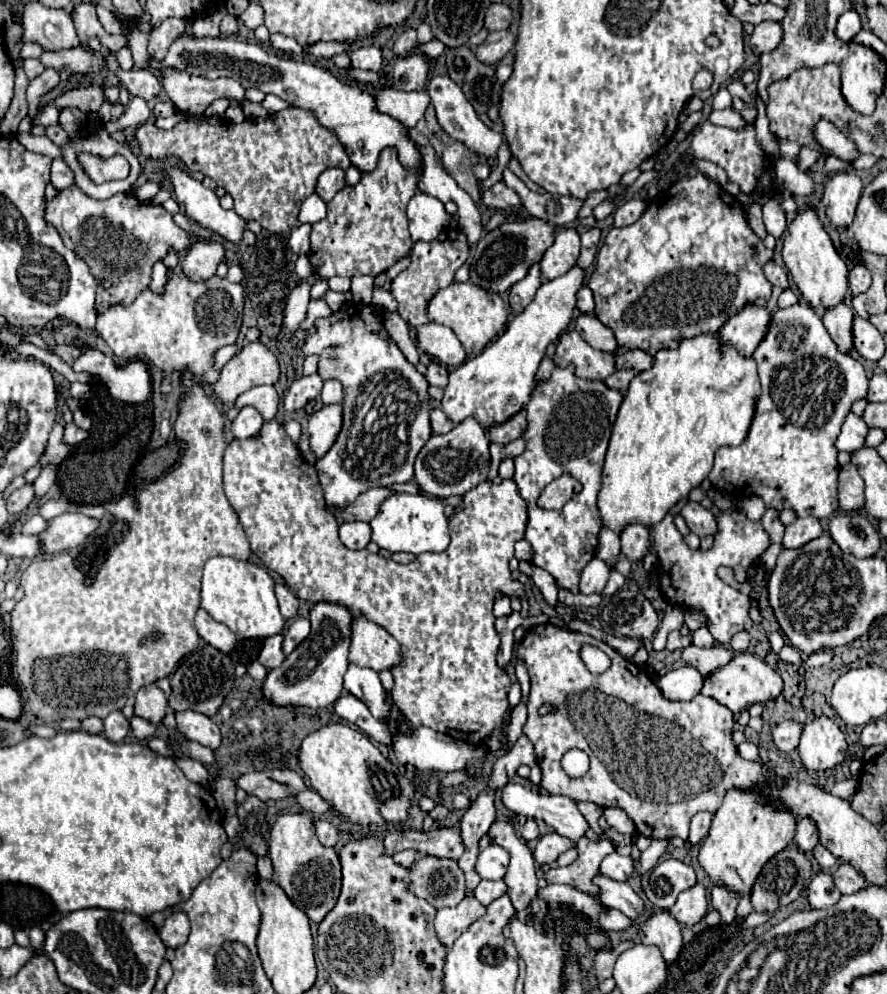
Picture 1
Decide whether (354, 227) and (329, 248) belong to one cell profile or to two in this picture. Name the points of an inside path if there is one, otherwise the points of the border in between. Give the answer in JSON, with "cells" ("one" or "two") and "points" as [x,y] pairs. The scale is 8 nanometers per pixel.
{"cells":"one","points":[[341,247]]}

